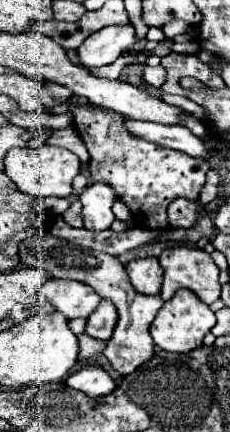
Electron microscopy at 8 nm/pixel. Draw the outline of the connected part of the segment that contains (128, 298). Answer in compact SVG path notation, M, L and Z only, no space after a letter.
M38 233L30 239L26 239L24 243L20 243L20 261L26 267L42 269L52 279L72 279L72 281L86 283L102 299L110 299L116 305L120 319L118 319L112 339L106 343L104 355L122 377L130 375L130 371L136 371L136 367L140 367L142 363L146 363L148 359L154 357L156 345L154 345L148 329L164 301L160 295L148 297L148 295L136 293L124 271L124 265L118 261L118 257L112 257L106 253L94 253L94 251L76 247L76 245L70 245L68 241L58 239L50 233Z

